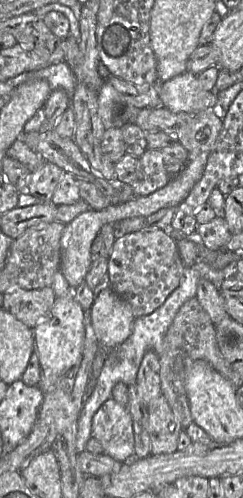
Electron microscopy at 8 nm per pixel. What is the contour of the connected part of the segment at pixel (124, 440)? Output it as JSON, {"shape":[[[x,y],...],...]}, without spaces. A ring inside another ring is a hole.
{"shape":[[[113,397],[105,401],[94,414],[91,436],[100,442],[103,454],[114,460],[128,463],[131,459],[137,459],[128,406],[122,406]]]}

